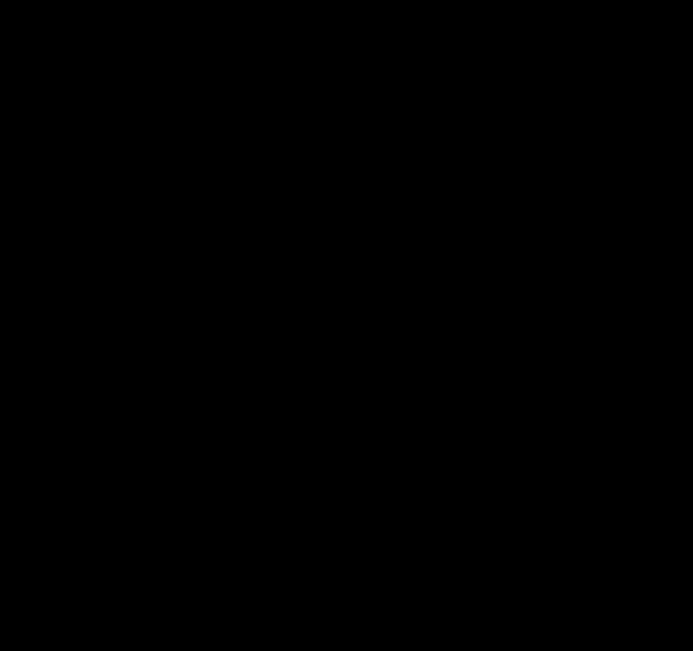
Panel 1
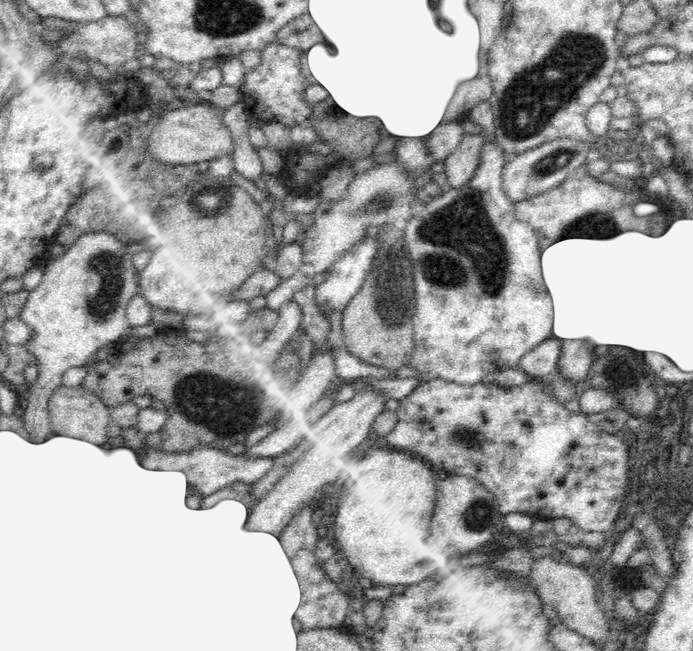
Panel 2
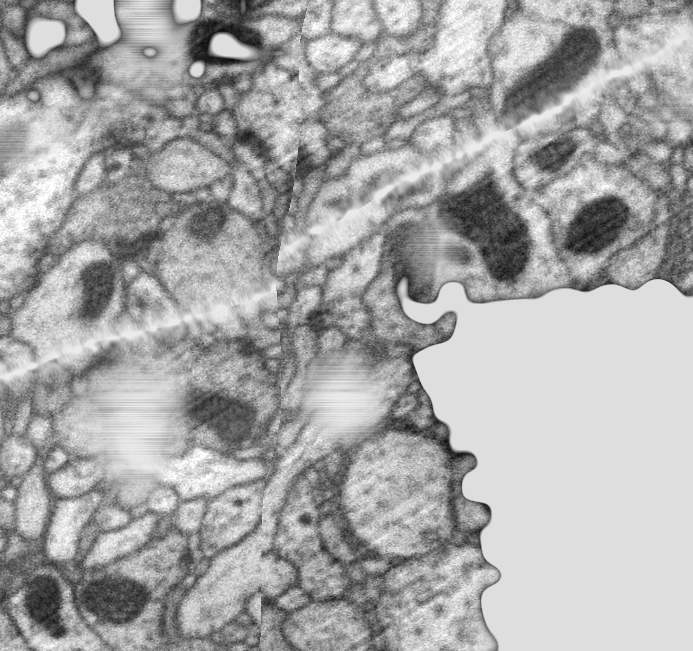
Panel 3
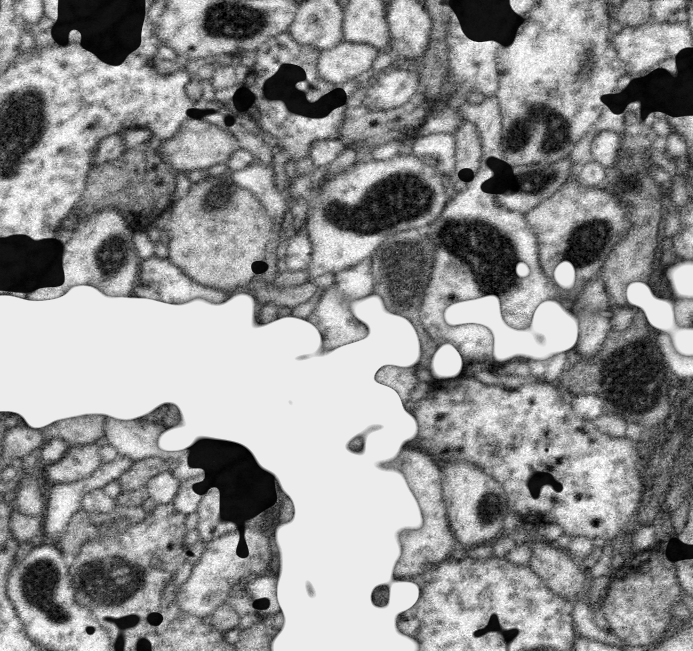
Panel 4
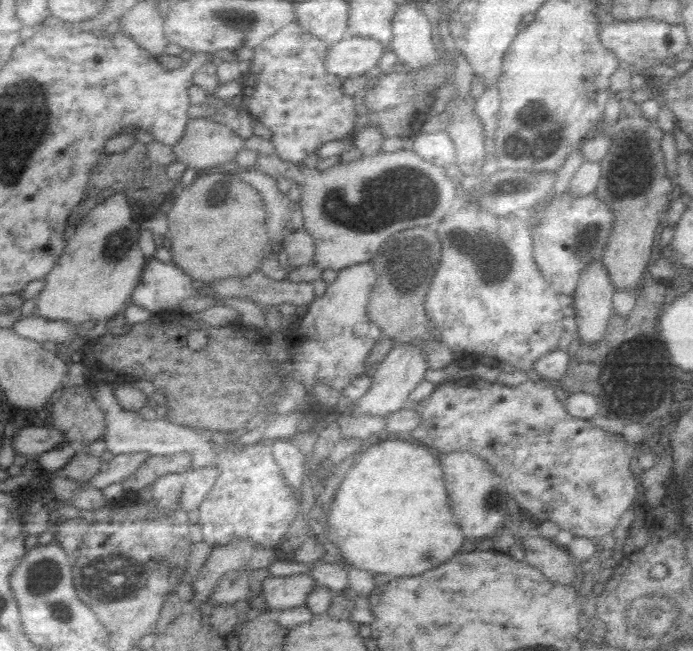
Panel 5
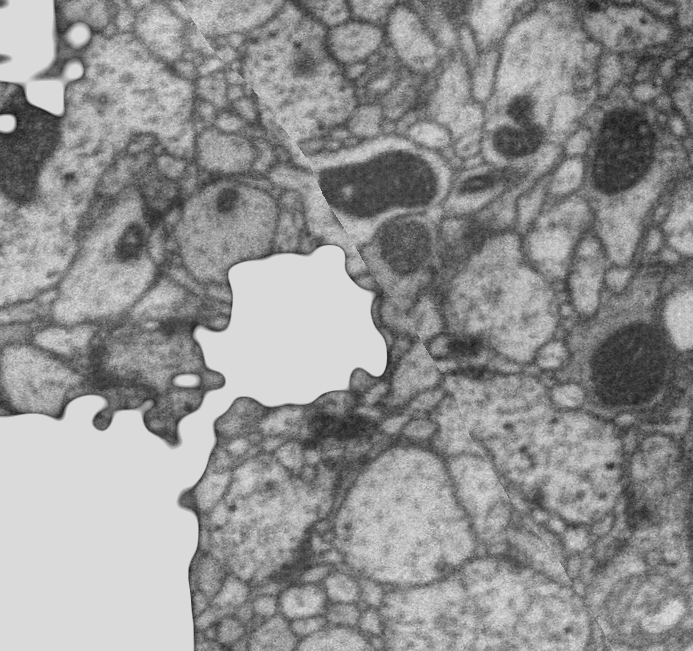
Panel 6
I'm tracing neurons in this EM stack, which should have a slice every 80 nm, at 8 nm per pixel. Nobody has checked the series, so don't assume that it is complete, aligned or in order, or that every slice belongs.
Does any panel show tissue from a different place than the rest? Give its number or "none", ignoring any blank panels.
none

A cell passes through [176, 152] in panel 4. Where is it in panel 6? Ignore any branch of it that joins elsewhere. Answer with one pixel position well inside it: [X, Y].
[217, 153]

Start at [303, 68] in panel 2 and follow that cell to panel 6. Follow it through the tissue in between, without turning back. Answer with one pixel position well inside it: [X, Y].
[353, 43]

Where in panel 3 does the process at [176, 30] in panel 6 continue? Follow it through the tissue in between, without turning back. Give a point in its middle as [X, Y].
[116, 63]

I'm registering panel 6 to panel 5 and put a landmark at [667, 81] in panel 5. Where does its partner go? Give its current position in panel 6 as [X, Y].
[660, 71]

